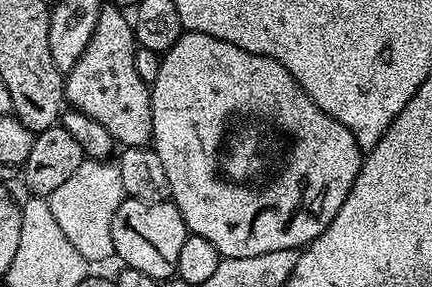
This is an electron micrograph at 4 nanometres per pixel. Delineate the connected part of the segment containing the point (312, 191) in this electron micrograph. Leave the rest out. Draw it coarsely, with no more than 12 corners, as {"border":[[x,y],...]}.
{"border":[[184,31],[153,150],[222,258],[306,248],[365,162],[276,59]]}

